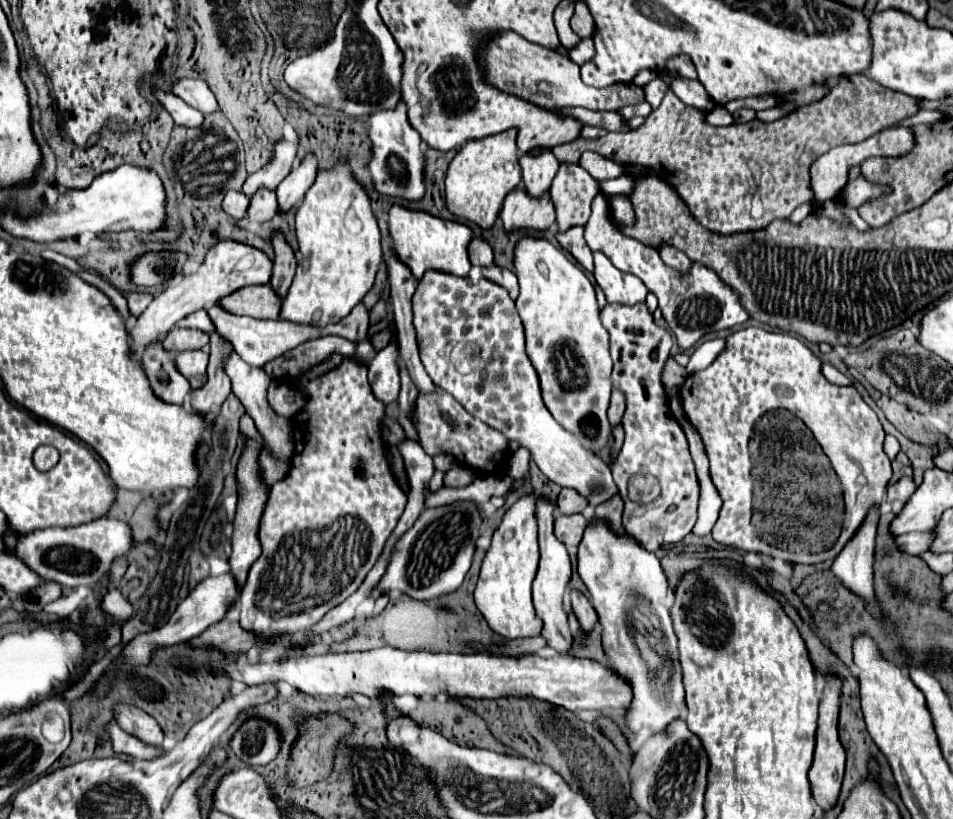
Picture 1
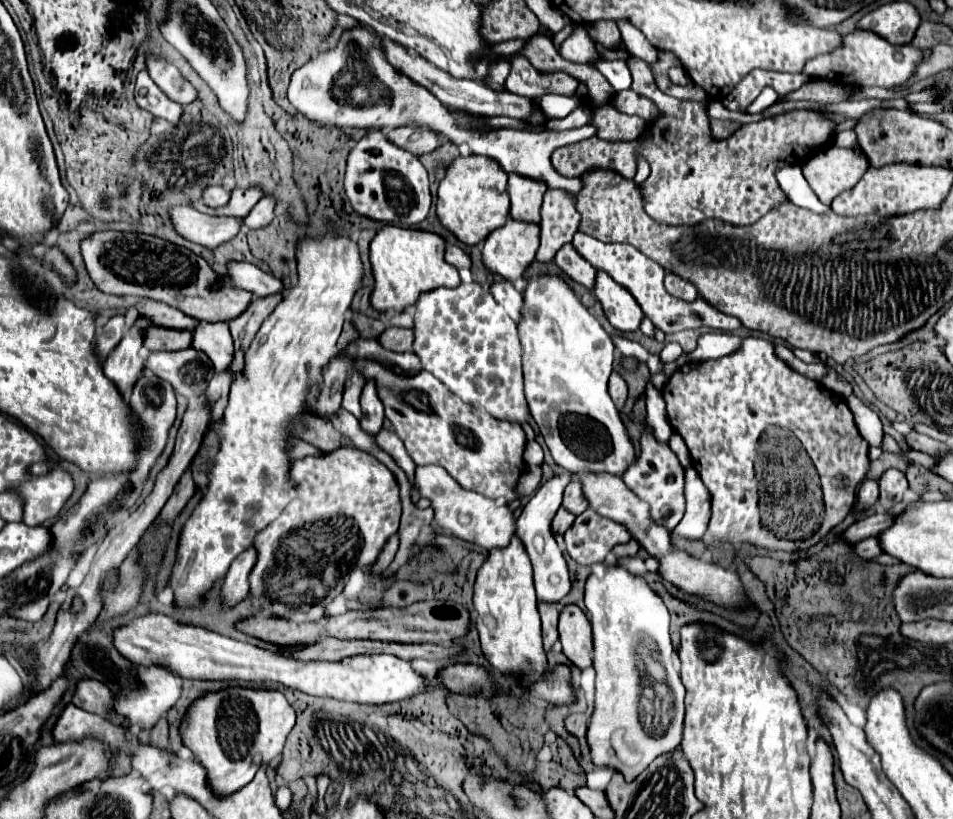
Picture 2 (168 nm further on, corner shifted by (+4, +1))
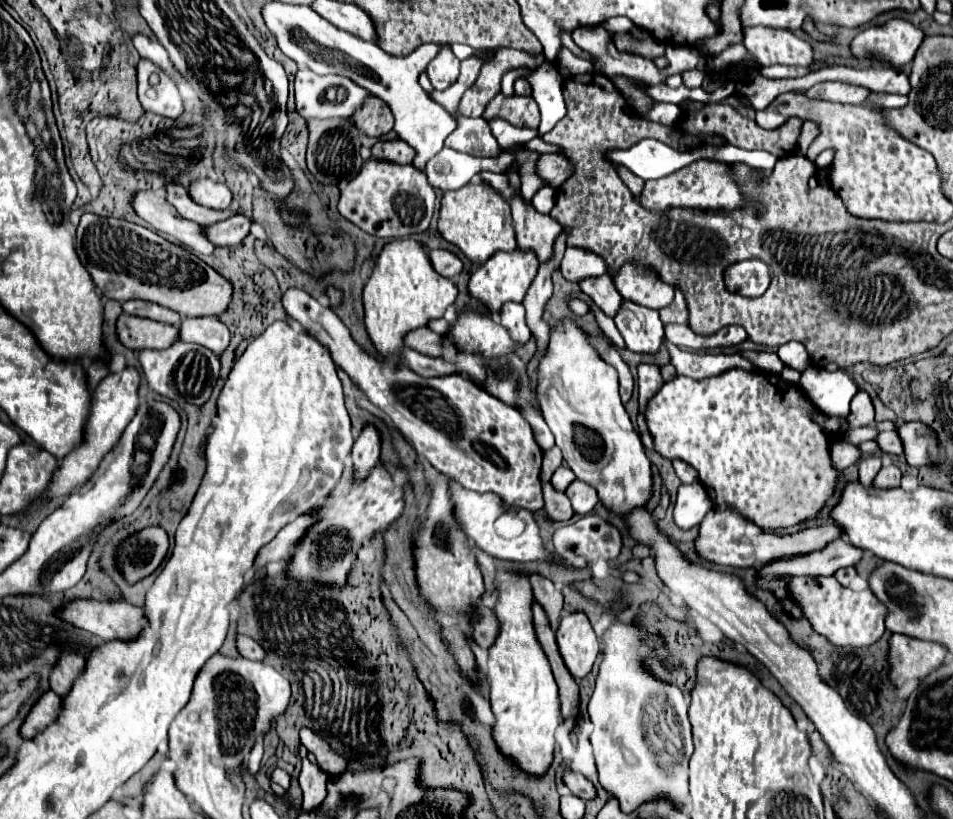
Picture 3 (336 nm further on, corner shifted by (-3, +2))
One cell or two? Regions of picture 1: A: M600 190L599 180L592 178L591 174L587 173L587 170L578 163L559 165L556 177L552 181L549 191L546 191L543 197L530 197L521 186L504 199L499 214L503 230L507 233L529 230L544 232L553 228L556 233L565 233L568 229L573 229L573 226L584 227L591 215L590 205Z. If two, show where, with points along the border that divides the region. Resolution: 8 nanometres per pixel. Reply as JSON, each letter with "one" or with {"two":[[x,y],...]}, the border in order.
{"A":{"two":[[548,191],[550,204],[554,211],[553,228]]}}

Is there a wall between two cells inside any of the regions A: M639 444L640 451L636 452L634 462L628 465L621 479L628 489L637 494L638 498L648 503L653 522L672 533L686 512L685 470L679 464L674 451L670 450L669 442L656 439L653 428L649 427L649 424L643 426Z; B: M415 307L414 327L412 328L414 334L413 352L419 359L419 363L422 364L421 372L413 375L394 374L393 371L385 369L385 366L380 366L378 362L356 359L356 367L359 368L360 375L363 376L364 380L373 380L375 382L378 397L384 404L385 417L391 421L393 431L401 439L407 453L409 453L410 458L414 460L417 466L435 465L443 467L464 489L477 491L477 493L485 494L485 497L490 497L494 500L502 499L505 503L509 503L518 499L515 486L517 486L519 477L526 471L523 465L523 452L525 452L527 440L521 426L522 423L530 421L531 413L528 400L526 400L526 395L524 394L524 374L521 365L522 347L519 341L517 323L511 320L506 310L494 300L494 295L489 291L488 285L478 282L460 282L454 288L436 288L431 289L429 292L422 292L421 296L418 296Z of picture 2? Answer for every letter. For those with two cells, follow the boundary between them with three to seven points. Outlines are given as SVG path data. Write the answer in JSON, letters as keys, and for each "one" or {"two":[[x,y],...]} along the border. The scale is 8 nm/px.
{"A":"one","B":{"two":[[422,370],[433,374],[463,402],[484,408],[495,418],[510,420],[520,426]]}}

